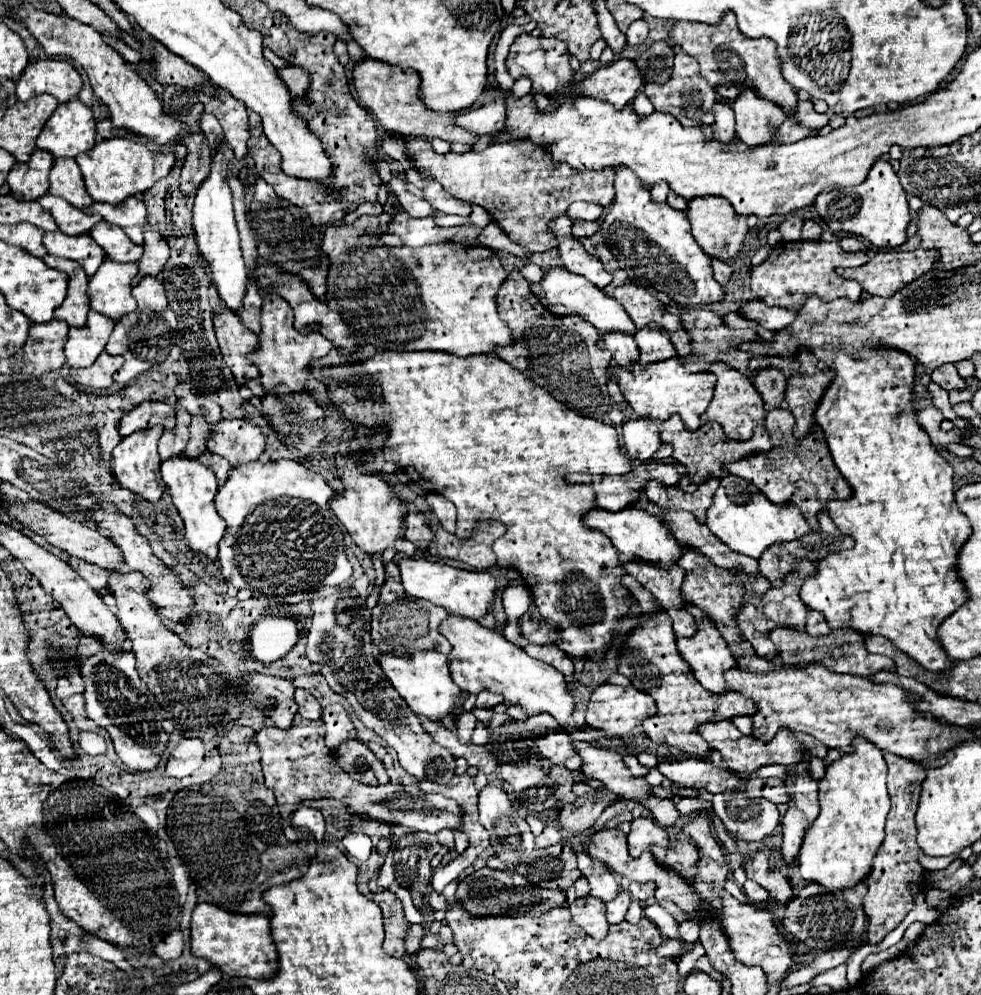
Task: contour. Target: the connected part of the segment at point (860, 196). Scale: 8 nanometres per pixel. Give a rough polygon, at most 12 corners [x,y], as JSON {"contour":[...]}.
{"contour":[[889,161],[861,185],[821,193],[833,233],[875,247],[909,239],[911,211]]}

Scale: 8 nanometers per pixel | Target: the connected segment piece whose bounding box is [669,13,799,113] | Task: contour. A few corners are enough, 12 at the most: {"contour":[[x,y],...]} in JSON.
{"contour":[[675,23],[673,43],[727,101],[743,89],[795,113],[775,41],[719,27]]}

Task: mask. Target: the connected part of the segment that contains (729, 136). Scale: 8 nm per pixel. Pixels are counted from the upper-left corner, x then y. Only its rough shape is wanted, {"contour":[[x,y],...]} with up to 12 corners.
{"contour":[[727,103],[715,109],[715,139],[737,139],[735,113]]}

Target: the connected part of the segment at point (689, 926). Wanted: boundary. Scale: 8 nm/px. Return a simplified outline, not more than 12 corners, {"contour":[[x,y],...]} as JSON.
{"contour":[[693,921],[681,923],[679,933],[687,943],[699,939],[699,927]]}

